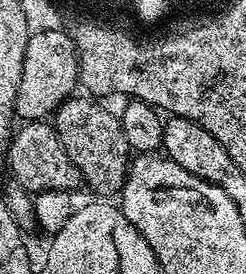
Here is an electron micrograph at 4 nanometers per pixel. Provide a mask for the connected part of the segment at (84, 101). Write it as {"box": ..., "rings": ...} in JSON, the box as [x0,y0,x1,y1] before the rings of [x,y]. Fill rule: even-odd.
{"box":[51,94,131,198],"rings":[[[74,94],[58,106],[51,123],[57,129],[67,158],[79,170],[84,187],[98,192],[98,197],[109,198],[120,193],[131,163],[131,149],[123,138],[123,126],[116,111],[100,108],[88,95]]]}

